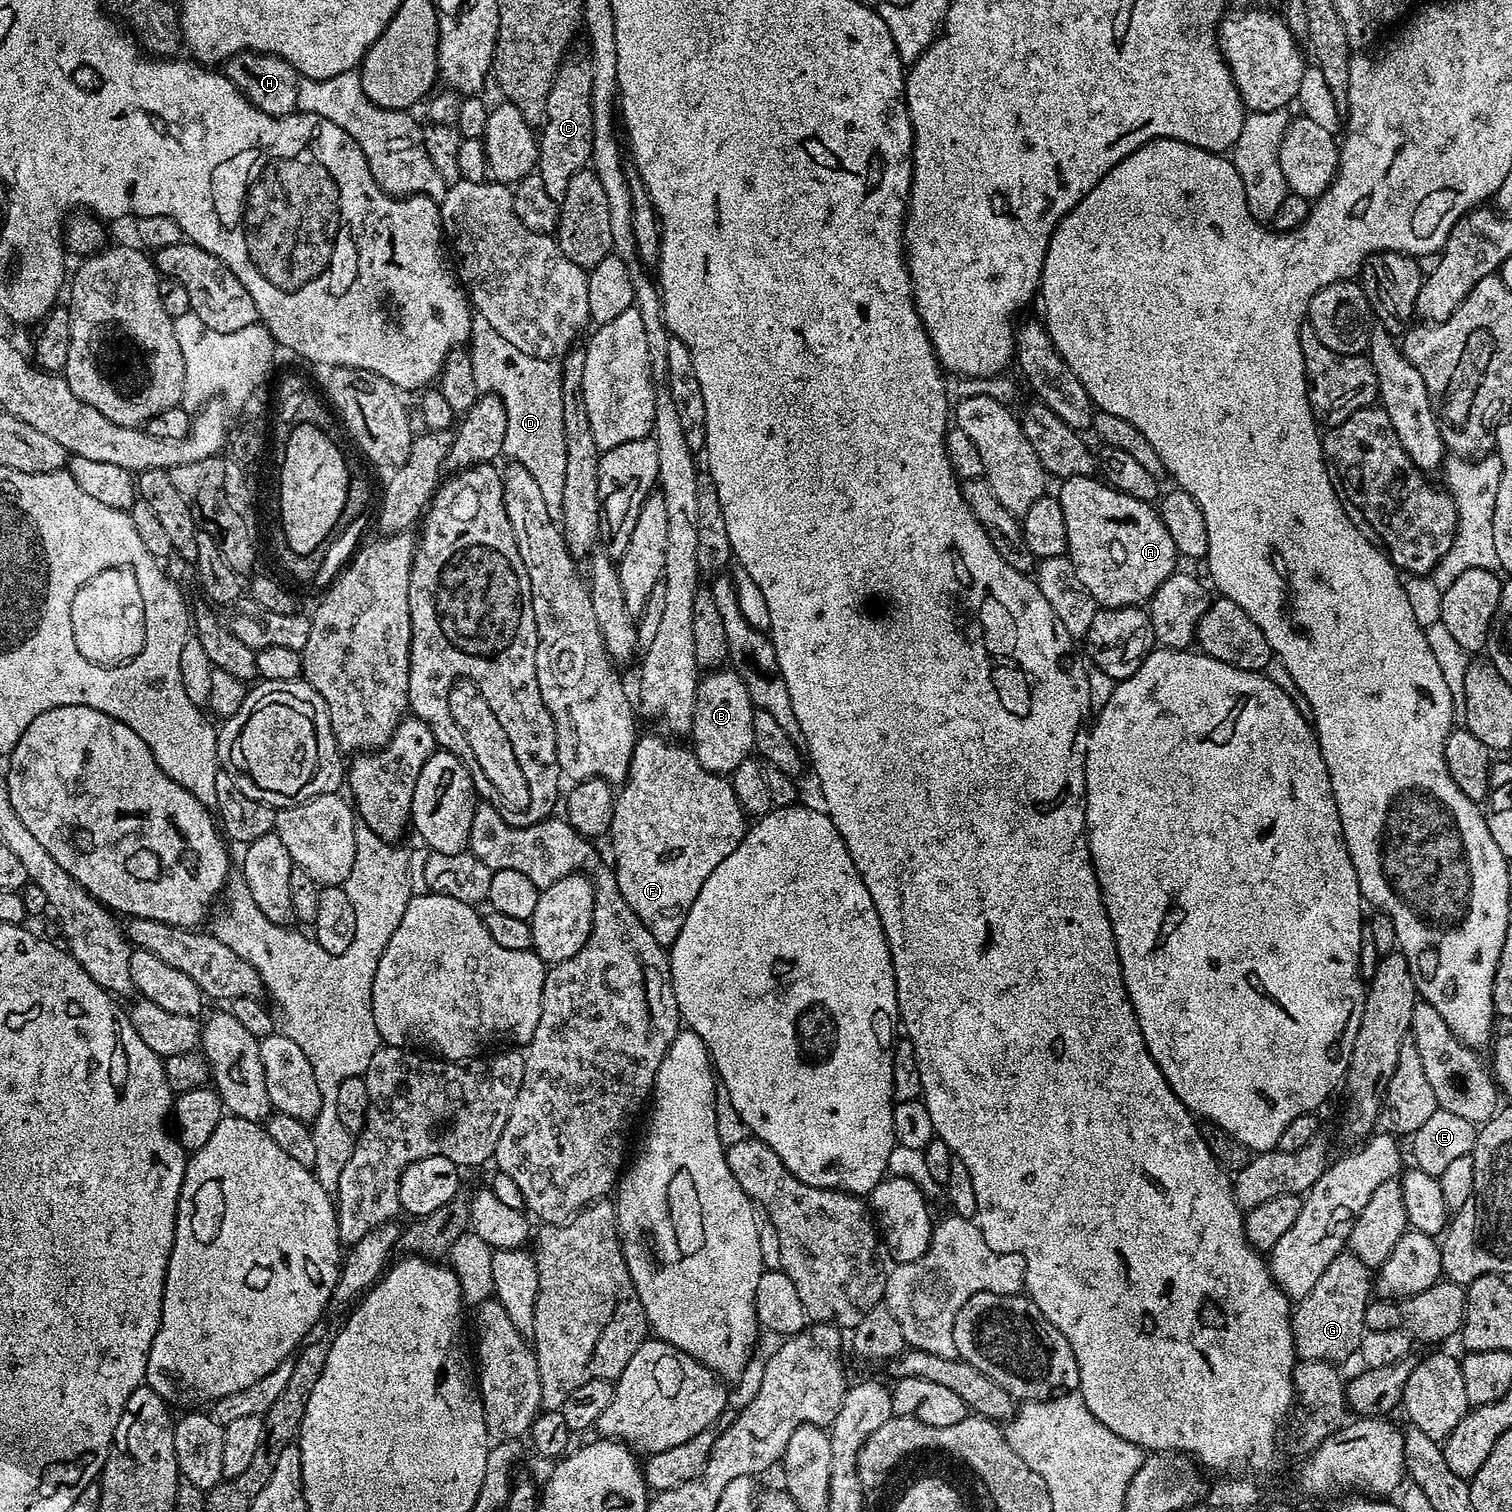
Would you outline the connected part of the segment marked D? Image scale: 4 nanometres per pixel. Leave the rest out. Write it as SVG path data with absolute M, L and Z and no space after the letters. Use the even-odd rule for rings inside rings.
M475 311L471 318L471 334L469 336L469 354L472 357L473 376L479 391L484 394L495 394L506 406L506 438L504 452L515 463L521 464L530 472L534 482L538 482L538 490L542 490L542 498L546 501L546 510L550 510L553 518L559 517L562 506L562 486L566 482L566 438L562 434L562 382L560 369L553 361L530 358L530 354L522 354L518 346L513 346L502 334L490 326L490 322Z

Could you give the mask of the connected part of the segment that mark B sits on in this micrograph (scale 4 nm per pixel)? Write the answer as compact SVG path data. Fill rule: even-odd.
M712 670L699 677L694 698L690 747L706 770L730 774L754 752L754 705L734 670Z

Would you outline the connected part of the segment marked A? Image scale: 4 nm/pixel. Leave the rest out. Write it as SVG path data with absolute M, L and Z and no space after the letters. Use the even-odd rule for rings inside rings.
M1069 476L1059 481L1058 499L1062 514L1066 514L1067 555L1078 570L1082 586L1091 594L1100 608L1135 608L1144 606L1152 596L1177 571L1178 553L1159 511L1149 501L1139 500L1105 484L1092 476Z

